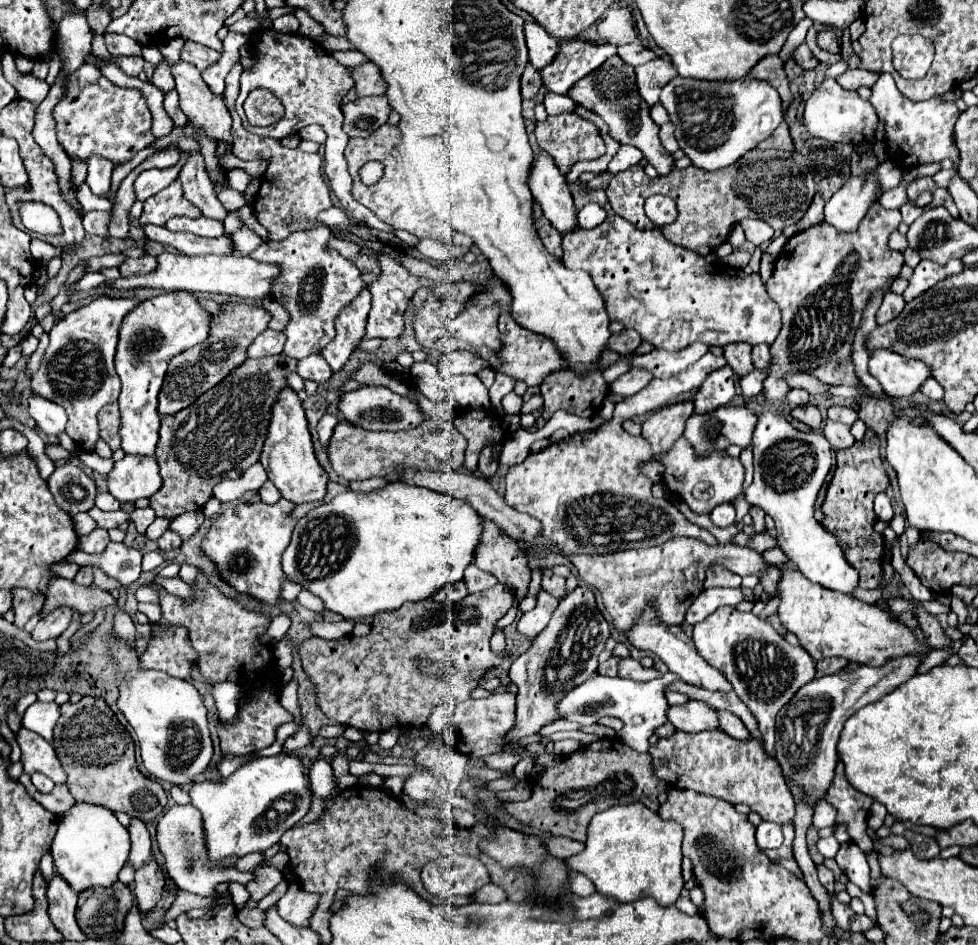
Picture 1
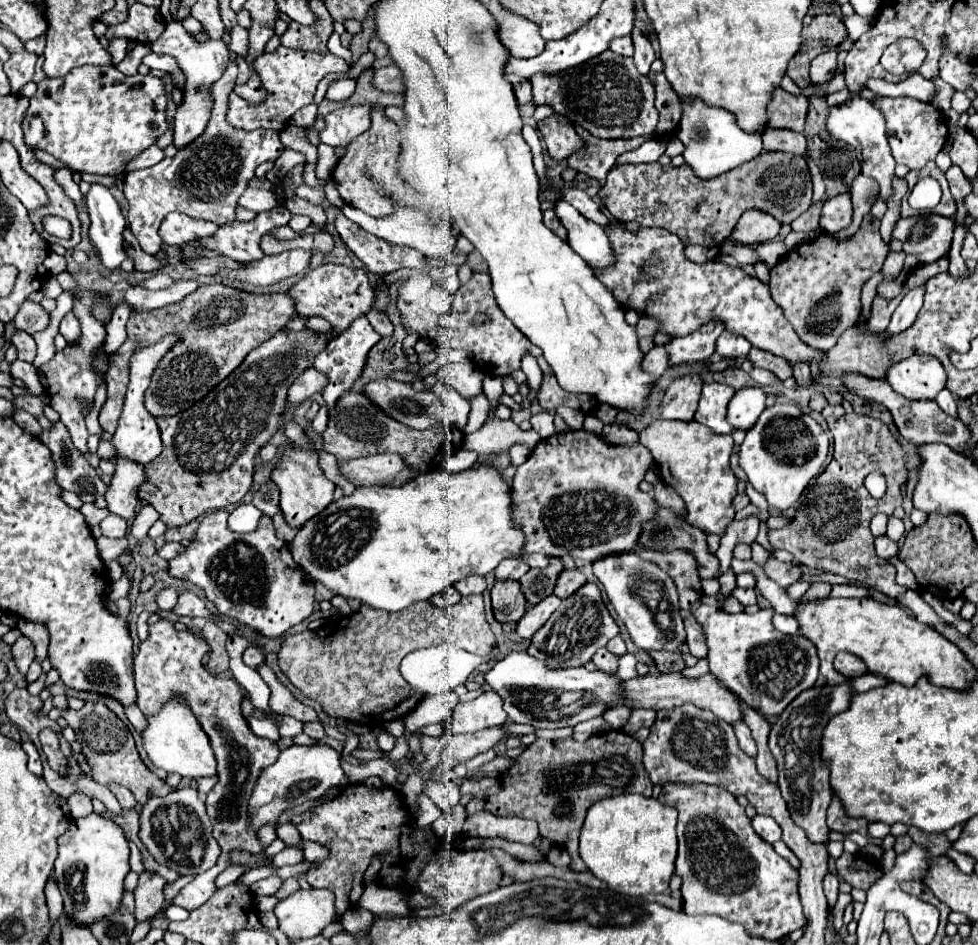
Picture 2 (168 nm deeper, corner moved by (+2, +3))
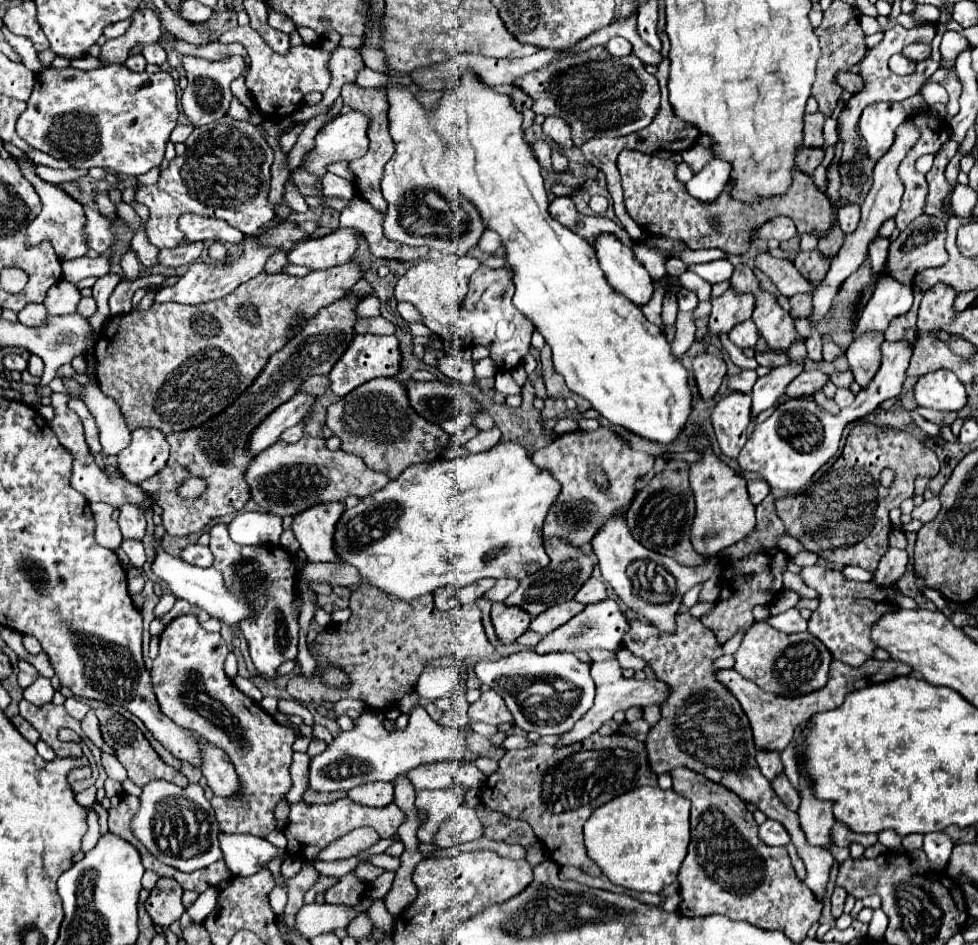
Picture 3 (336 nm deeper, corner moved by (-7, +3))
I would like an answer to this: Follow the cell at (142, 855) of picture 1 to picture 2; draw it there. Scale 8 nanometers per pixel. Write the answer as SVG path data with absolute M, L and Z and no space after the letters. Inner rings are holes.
M109 783L109 789L111 789L111 793L117 797L117 801L121 803L123 809L135 807L135 797L133 797L131 791L127 791L125 787L121 787L121 785L117 785L117 783Z

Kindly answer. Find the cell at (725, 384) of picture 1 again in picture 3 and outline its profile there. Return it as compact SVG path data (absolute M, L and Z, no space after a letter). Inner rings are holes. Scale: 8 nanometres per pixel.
M740 391L722 395L714 405L710 421L722 453L736 459L746 443L746 429L750 425L750 397Z

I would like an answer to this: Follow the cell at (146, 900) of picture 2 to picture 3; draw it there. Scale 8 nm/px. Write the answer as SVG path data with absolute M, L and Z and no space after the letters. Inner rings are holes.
M158 879L156 887L150 891L150 897L146 901L146 911L152 917L152 921L160 927L168 927L170 923L178 921L184 913L184 905L180 901L182 889L176 885L174 879Z

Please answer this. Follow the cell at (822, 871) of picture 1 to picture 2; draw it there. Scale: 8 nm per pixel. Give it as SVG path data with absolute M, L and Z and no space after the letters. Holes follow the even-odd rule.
M827 873L825 881L823 881L823 887L825 887L825 895L827 895L827 901L829 901L829 907L833 907L835 901L837 901L837 895L839 895L839 879L835 875Z

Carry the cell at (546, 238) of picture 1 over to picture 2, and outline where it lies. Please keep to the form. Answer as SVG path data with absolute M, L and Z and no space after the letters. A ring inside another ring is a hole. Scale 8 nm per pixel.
M553 209L543 211L543 221L545 221L545 225L547 225L549 229L553 229L561 239L567 239L567 229L563 229L563 225L561 225L561 221L559 221L559 217L557 217L557 213L555 213Z

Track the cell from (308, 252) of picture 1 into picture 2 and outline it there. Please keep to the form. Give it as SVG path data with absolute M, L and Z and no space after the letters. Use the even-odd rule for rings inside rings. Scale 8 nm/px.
M333 263L309 271L297 285L289 289L289 293L297 301L299 315L319 315L333 325L333 333L325 335L329 339L343 333L357 317L363 317L375 301L375 291L371 289L365 269L349 269L345 265L333 265Z

